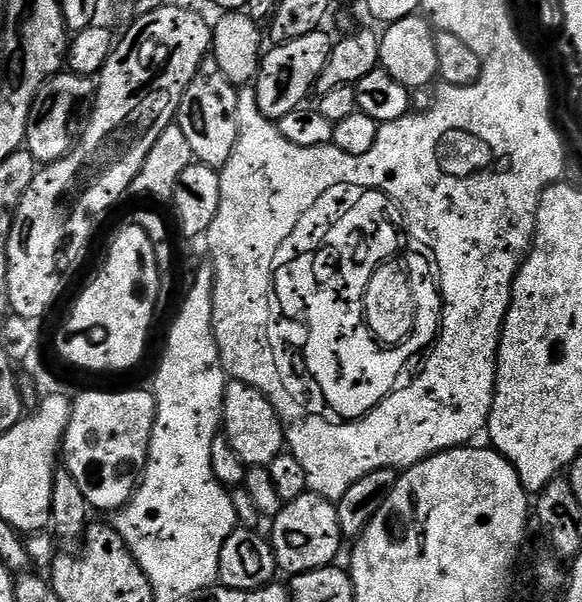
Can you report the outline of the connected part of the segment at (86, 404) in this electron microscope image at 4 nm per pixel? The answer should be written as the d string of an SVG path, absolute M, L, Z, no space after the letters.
M149 389L118 390L115 394L86 390L73 399L60 462L76 480L90 508L117 512L130 503L148 460L155 416L154 395Z

